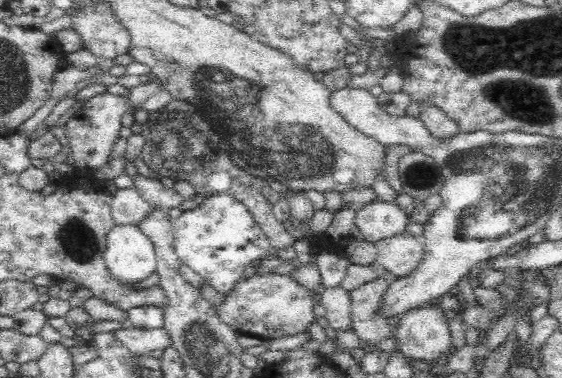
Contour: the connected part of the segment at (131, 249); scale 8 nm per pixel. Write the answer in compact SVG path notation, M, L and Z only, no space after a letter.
M115 226L107 235L106 245L103 262L115 280L140 282L157 269L154 245L139 226Z

